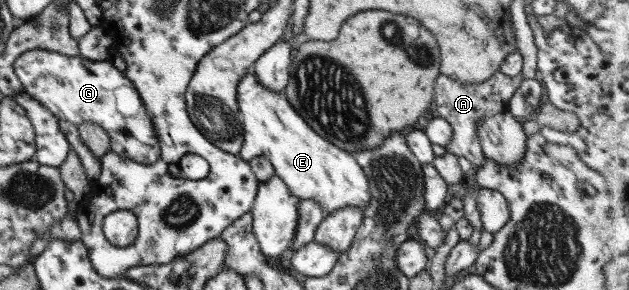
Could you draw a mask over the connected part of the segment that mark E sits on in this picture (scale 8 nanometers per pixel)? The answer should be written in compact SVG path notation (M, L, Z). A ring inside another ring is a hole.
M252 71L243 74L243 78L237 83L235 91L237 91L235 100L239 109L244 137L237 155L240 160L248 163L255 156L266 157L273 166L275 175L286 184L289 193L295 199L299 201L311 200L323 210L325 215L345 207L357 207L361 213L365 210L370 202L367 177L359 164L356 164L352 154L339 150L329 141L325 141L313 132L302 116L299 116L299 113L291 108L287 98L281 96L279 92L263 88Z

